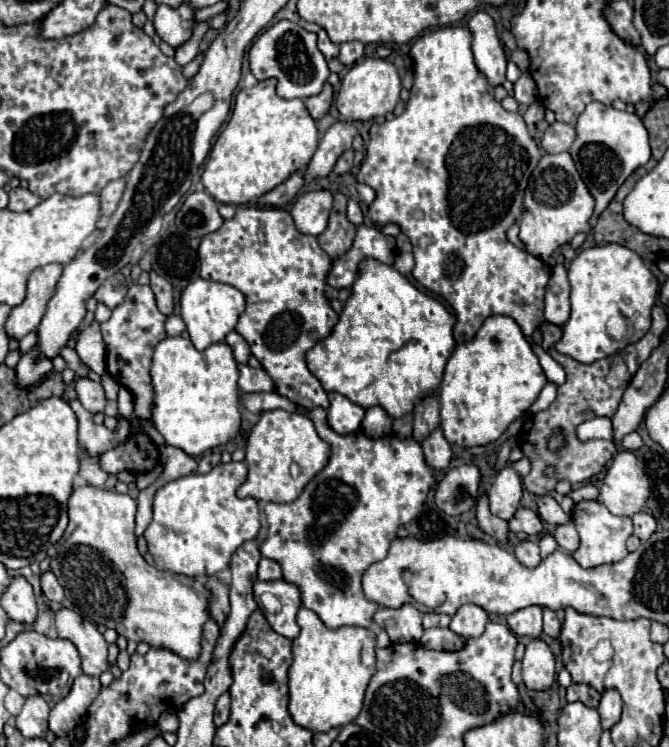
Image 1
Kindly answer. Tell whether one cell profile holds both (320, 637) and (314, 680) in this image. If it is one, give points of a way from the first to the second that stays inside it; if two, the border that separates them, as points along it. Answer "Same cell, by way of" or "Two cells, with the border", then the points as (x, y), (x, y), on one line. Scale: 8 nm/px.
Same cell, by way of (319, 676)

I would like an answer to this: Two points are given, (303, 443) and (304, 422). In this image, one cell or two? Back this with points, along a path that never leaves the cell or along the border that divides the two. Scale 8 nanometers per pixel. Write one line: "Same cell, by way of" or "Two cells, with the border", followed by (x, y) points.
Same cell, by way of (302, 433)

